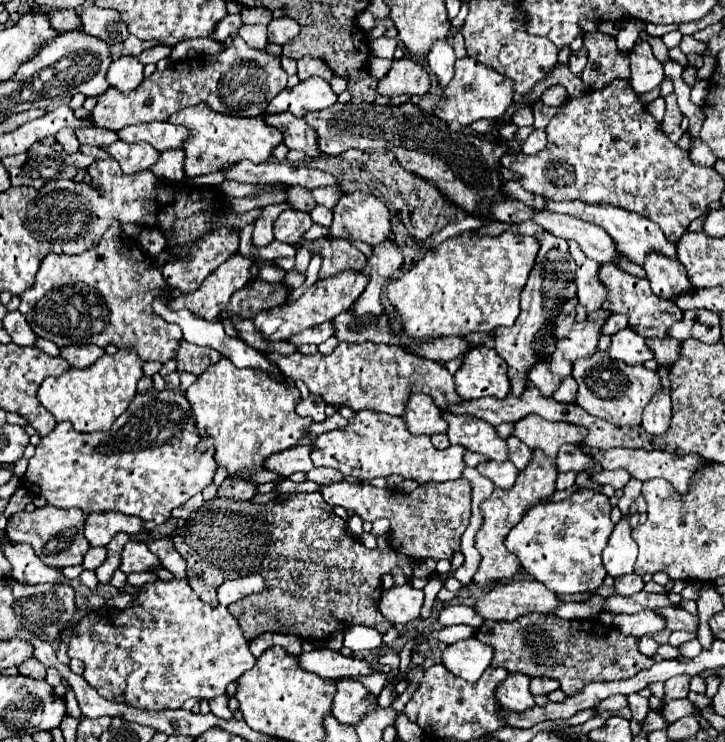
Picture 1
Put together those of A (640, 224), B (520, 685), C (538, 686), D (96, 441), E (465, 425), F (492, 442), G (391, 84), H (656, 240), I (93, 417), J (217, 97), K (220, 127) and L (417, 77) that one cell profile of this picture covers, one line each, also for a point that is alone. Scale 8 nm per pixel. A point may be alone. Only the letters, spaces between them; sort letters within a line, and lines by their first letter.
A H
B
C
D
E F
G L
I
J
K

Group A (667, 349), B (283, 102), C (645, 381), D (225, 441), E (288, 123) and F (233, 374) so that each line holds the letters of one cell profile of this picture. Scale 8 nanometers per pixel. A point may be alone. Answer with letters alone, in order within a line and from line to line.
A
B
C
D F
E

